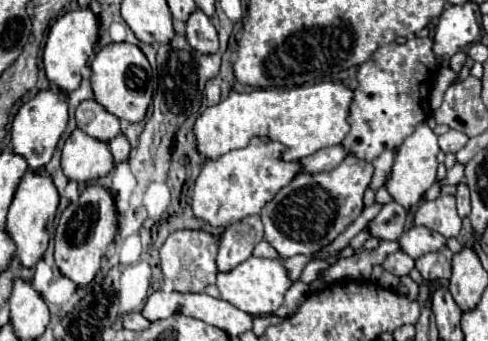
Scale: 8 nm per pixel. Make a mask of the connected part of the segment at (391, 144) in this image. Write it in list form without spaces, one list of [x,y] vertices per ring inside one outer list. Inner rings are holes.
[[[412,38],[404,44],[390,42],[358,66],[358,88],[354,90],[348,116],[350,132],[342,140],[348,154],[374,162],[384,150],[398,150],[398,144],[402,144],[402,140],[428,118],[432,112],[428,96],[440,72],[440,64],[432,48],[432,38]]]

